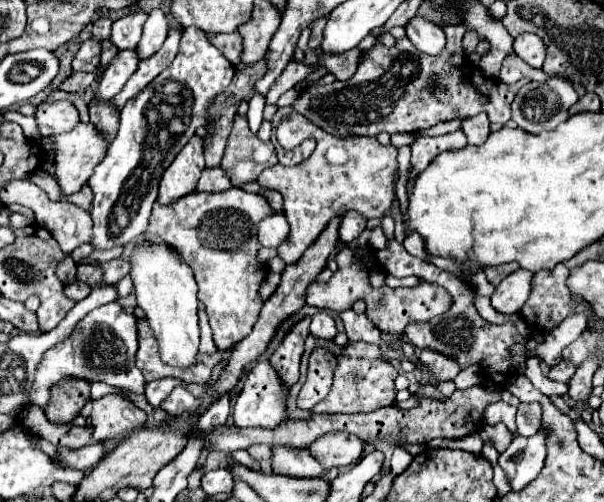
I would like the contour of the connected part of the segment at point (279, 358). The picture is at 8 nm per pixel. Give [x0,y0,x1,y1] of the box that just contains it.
[270,316,310,388]

